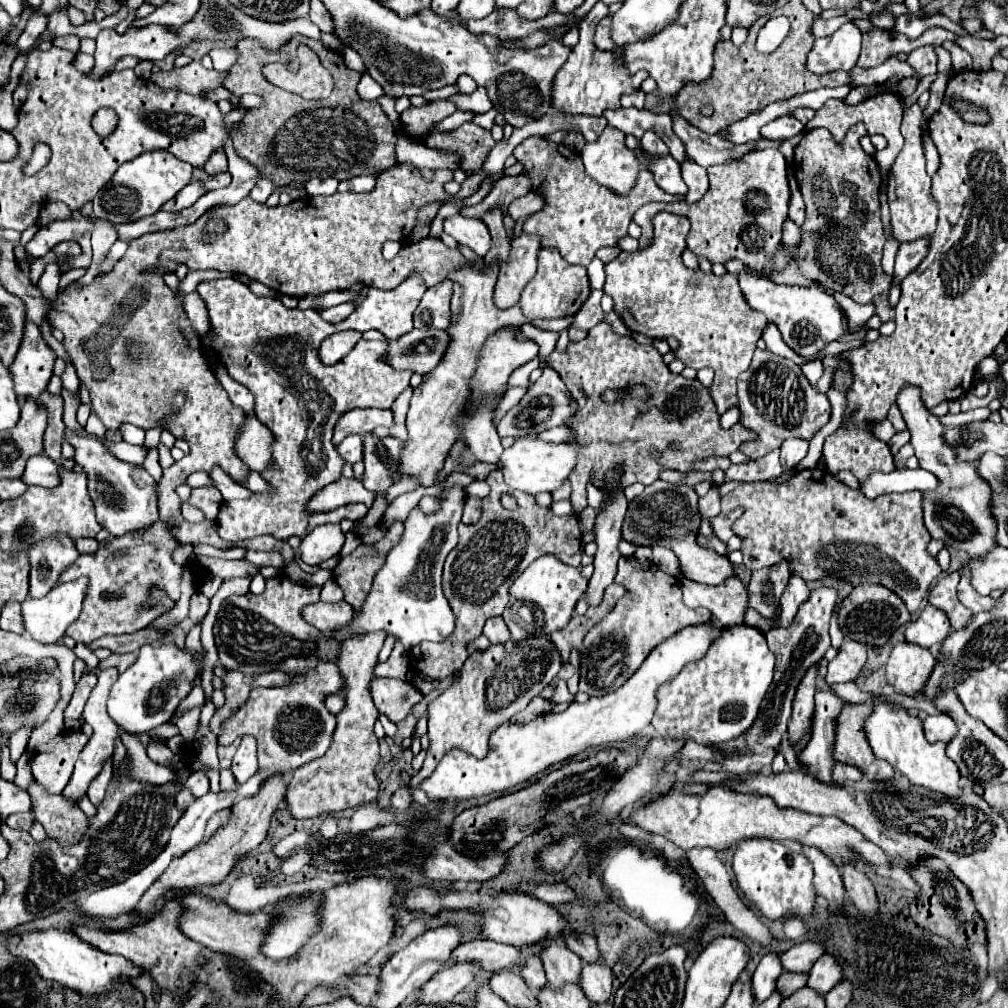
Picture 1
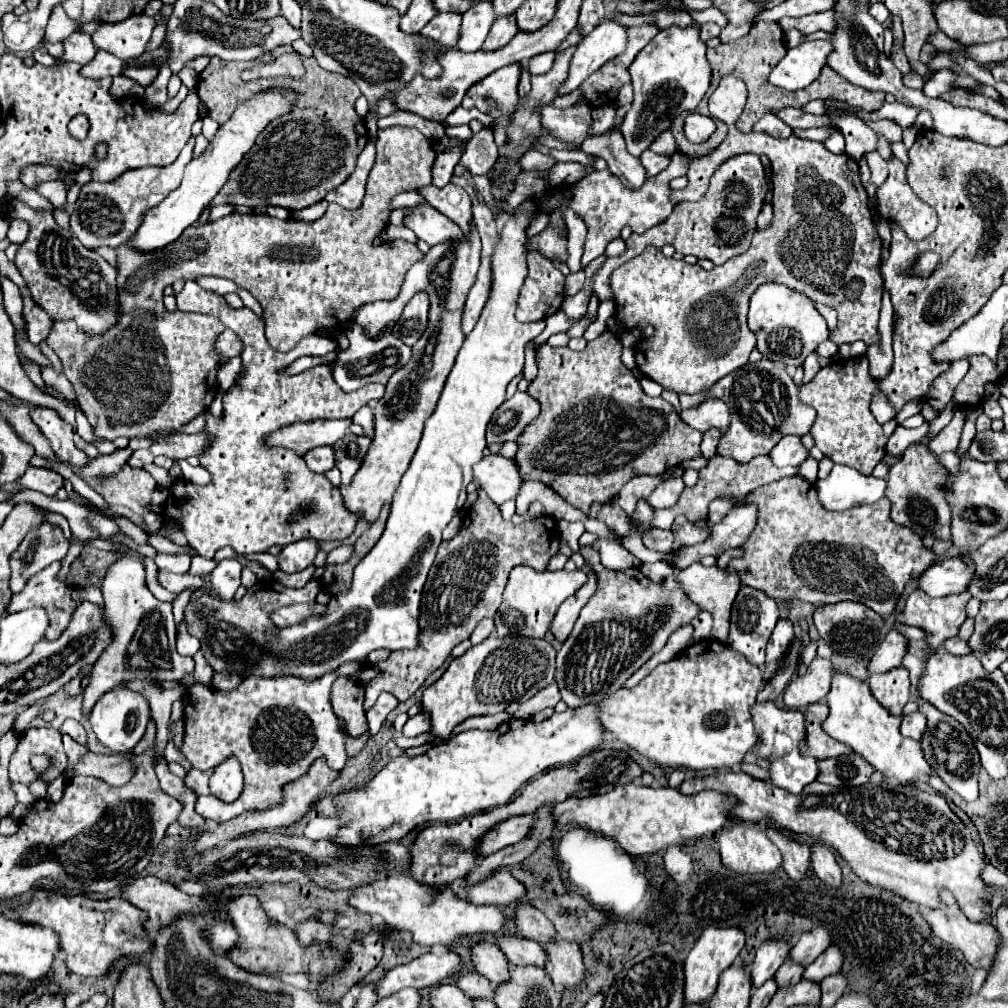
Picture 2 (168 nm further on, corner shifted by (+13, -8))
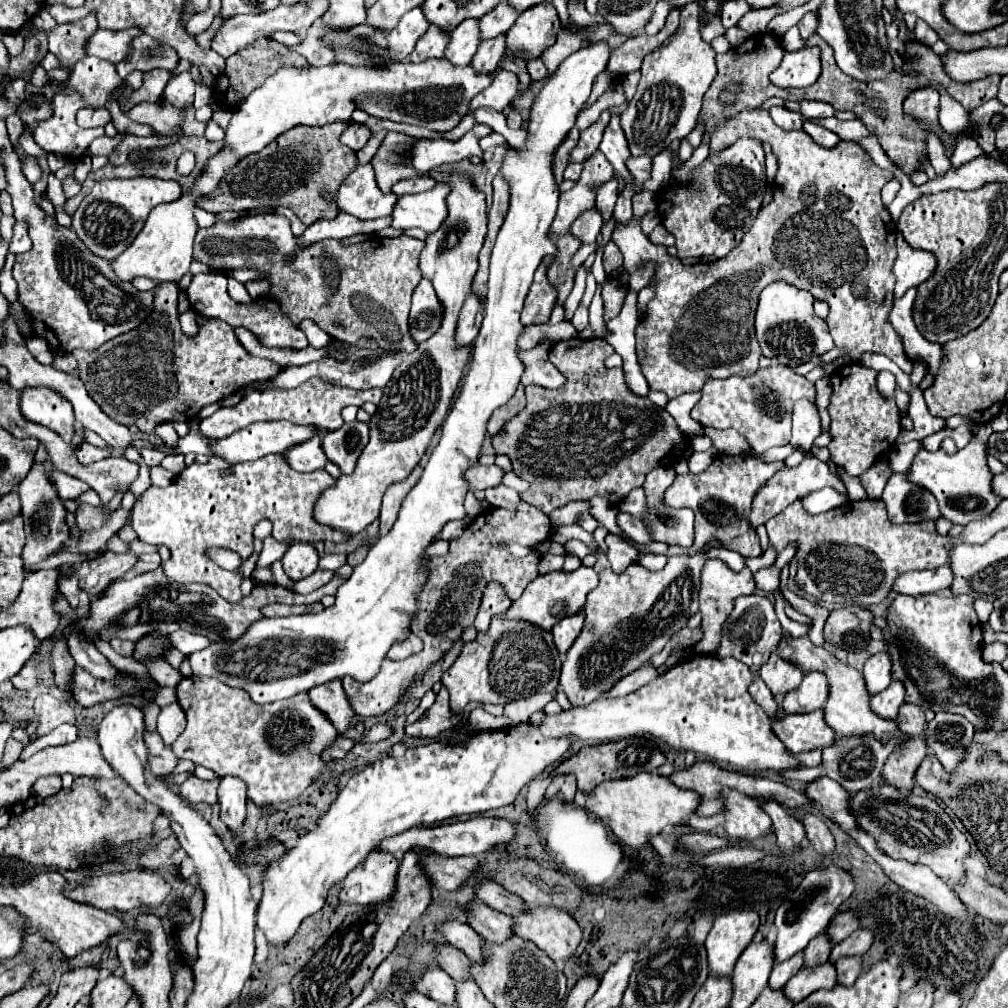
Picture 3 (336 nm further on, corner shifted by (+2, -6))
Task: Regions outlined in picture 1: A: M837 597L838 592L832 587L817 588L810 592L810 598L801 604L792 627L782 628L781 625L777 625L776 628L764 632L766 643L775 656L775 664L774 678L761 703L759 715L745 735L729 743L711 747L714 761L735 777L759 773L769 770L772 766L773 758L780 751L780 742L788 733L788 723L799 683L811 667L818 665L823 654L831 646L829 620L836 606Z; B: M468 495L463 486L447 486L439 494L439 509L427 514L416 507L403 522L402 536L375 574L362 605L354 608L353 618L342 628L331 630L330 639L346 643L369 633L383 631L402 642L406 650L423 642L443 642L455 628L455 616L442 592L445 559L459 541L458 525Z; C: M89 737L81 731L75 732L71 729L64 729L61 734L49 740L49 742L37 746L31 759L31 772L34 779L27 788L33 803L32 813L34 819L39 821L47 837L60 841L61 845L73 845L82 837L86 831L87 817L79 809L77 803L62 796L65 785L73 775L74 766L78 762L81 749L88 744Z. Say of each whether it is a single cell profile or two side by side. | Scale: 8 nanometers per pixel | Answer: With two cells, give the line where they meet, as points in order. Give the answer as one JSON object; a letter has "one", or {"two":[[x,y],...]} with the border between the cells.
{"A":"one","B":"one","C":{"two":[[33,779],[48,791],[61,794]]}}

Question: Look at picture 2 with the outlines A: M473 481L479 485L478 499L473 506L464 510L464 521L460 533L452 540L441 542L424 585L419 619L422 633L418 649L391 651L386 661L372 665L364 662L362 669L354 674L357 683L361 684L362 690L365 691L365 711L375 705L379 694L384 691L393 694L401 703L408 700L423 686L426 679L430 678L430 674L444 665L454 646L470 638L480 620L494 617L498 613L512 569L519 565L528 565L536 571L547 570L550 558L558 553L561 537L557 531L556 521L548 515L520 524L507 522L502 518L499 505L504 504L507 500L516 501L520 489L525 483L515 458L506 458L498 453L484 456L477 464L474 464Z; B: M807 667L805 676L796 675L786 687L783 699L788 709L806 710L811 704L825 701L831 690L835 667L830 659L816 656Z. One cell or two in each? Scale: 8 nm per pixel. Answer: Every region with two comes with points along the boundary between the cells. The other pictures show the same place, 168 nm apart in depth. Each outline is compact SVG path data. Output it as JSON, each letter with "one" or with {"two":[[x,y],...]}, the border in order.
{"A":{"two":[[479,487],[488,496],[498,505]]},"B":"one"}

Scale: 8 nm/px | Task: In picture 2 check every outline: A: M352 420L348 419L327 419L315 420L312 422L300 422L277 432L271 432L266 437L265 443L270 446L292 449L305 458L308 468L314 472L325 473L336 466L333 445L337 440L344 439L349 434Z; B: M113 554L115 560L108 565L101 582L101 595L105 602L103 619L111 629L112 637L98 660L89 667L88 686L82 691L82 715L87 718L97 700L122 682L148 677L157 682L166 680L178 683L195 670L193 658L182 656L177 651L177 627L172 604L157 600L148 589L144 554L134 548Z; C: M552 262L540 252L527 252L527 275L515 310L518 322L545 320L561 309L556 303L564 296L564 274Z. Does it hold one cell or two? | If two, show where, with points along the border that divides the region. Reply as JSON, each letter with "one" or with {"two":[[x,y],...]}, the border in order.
{"A":{"two":[[332,446],[329,444],[314,447],[304,456]]},"B":"one","C":"one"}

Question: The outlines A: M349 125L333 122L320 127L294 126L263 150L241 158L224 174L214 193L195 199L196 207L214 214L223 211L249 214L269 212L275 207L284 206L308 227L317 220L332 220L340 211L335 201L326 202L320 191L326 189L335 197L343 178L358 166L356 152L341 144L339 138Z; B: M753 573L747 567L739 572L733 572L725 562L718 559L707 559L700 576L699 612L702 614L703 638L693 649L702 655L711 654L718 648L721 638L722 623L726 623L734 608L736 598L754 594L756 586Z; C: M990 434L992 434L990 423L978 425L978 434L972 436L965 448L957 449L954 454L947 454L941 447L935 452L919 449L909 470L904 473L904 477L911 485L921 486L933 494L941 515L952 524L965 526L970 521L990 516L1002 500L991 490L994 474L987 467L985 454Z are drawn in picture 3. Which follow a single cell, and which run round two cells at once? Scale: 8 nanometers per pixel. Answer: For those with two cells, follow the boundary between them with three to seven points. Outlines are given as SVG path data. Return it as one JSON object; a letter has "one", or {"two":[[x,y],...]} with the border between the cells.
{"A":"one","B":"one","C":"one"}

